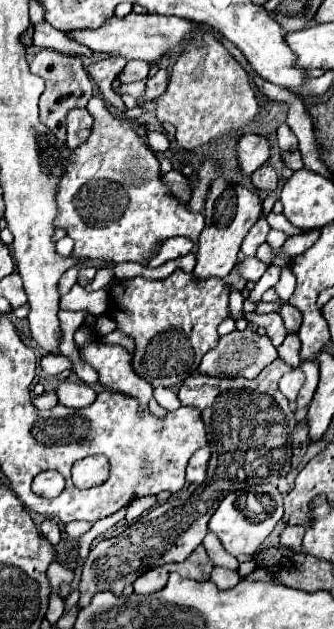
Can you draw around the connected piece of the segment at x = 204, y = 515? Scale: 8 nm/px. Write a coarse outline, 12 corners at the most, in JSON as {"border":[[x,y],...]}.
{"border":[[277,358],[255,380],[193,374],[207,478],[83,562],[79,606],[183,562],[229,492],[289,472],[297,420]]}

